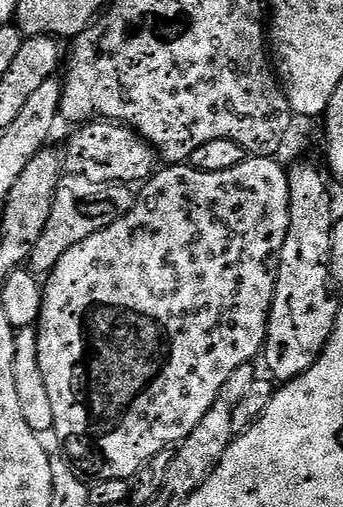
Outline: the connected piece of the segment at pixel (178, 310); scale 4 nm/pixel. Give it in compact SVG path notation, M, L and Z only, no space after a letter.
M252 156L234 166L234 170L217 172L198 170L187 163L161 167L150 181L153 192L141 204L133 203L114 226L90 234L90 238L78 242L78 246L70 246L70 250L58 258L58 266L47 273L36 339L38 366L50 393L50 406L54 406L55 435L64 439L63 451L85 477L131 481L156 455L186 439L190 430L206 418L206 410L221 399L230 374L238 366L253 362L261 355L268 338L268 315L276 293L276 276L280 273L280 251L290 226L289 169L278 161L271 156Z

